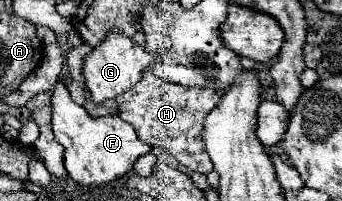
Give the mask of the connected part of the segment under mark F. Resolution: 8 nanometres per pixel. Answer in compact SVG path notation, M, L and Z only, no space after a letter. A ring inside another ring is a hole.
M57 81L51 105L53 107L51 129L55 133L55 139L65 147L65 169L69 177L79 185L103 185L117 181L133 171L133 165L141 155L151 151L151 147L143 143L137 137L135 129L119 115L91 119L81 105L71 101L63 81Z

